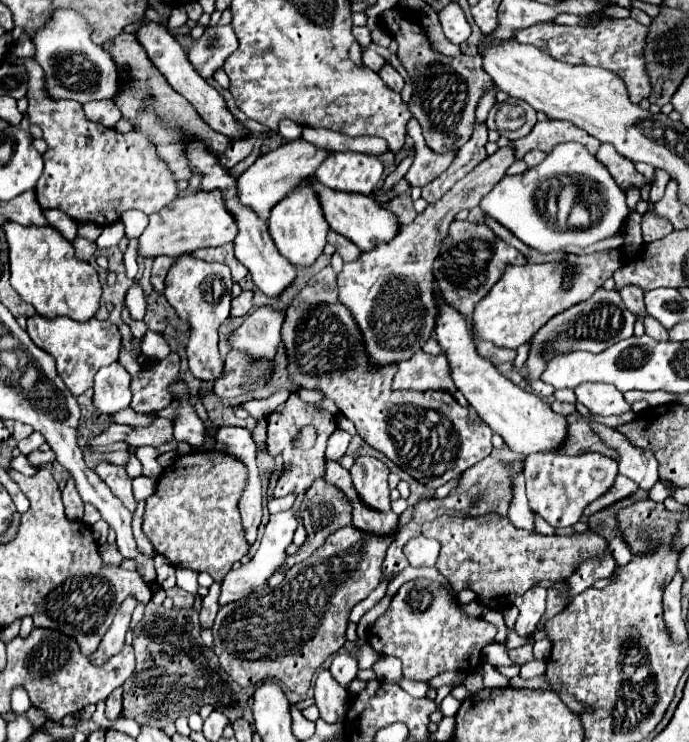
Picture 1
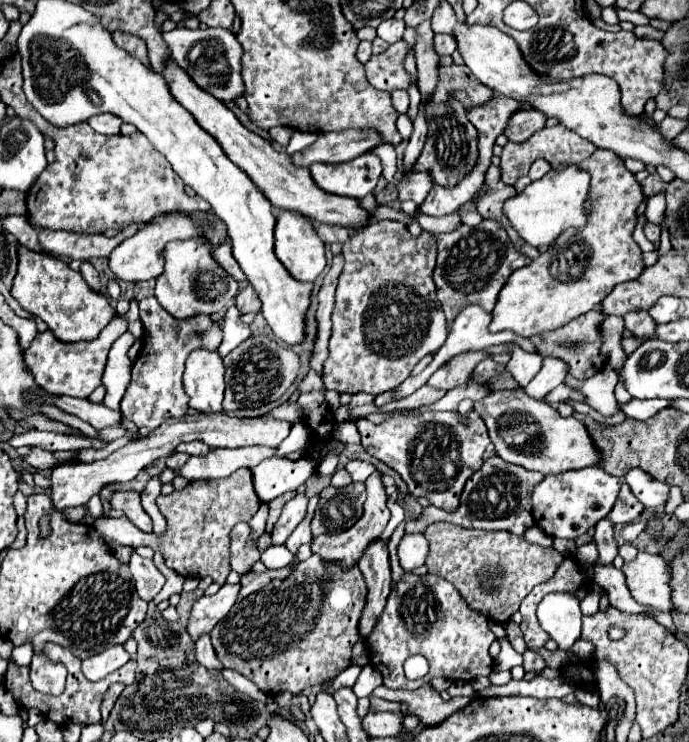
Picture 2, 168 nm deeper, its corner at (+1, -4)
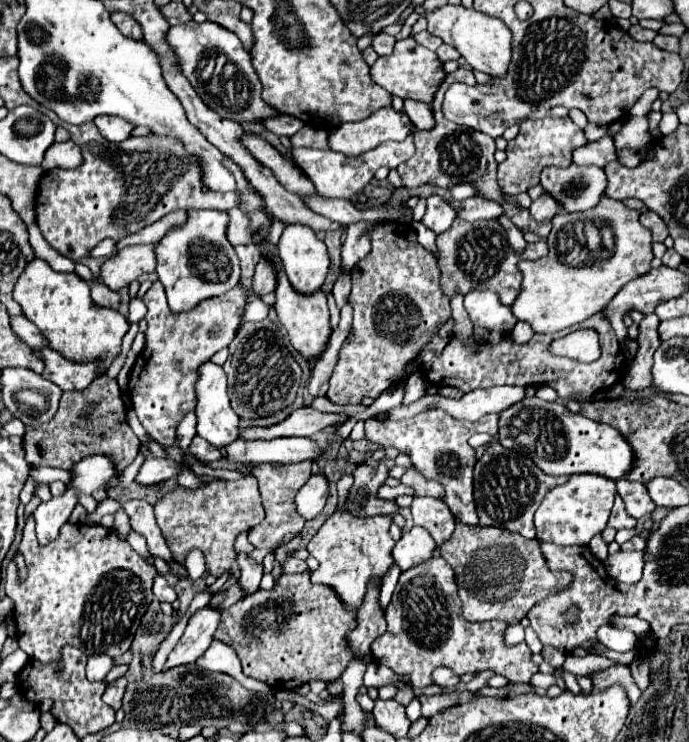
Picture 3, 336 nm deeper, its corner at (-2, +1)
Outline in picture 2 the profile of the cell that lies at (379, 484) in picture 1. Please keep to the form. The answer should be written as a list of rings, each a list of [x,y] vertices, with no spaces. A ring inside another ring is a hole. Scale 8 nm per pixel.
[[[375,471],[367,481],[367,491],[369,491],[369,497],[367,497],[367,503],[365,503],[365,513],[363,517],[347,531],[341,531],[341,533],[327,533],[327,535],[319,535],[311,541],[311,551],[317,553],[325,563],[335,563],[339,565],[343,571],[351,569],[355,563],[359,563],[359,559],[363,557],[365,549],[377,541],[383,533],[383,529],[387,527],[389,523],[389,509],[387,509],[387,495],[385,495],[385,487],[381,483],[381,475]]]

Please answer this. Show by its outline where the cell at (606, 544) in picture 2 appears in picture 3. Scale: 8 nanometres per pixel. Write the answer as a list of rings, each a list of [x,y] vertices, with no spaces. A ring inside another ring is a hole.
[[[616,496],[616,502],[614,502],[614,508],[612,508],[612,514],[610,514],[608,526],[616,528],[616,530],[622,530],[622,528],[634,528],[634,526],[636,526],[636,520],[630,518],[630,516],[626,514],[620,496]]]

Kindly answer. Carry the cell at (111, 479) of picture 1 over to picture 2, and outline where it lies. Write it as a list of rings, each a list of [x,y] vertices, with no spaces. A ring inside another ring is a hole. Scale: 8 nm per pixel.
[[[119,491],[113,495],[111,499],[111,507],[119,509],[125,513],[125,517],[141,531],[153,531],[151,525],[151,517],[145,513],[145,509],[141,507],[141,497],[137,491]]]

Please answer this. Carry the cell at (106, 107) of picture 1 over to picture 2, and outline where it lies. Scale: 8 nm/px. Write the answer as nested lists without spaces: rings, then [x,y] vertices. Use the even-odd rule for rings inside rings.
[[[95,115],[89,119],[89,125],[103,135],[119,135],[121,119],[115,115]]]

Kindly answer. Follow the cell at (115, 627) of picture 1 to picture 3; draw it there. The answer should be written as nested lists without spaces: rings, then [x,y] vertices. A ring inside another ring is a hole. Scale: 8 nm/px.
[[[94,654],[88,658],[86,664],[86,678],[88,680],[104,680],[106,674],[114,668],[114,658],[106,656],[106,654]]]

